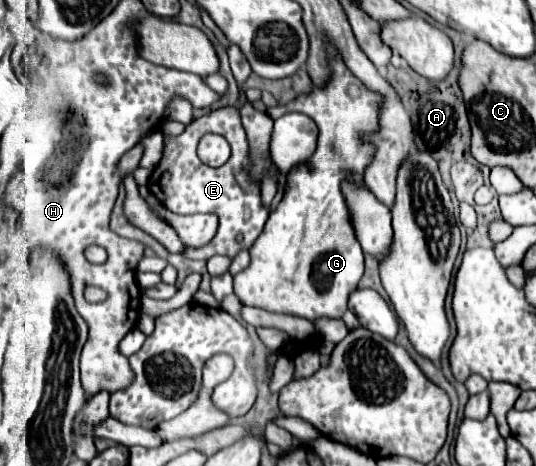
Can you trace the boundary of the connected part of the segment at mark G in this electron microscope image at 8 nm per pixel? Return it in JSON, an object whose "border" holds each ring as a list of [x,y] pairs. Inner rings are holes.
{"border":[[[334,44],[326,46],[326,60],[330,66],[330,78],[324,86],[312,86],[312,92],[296,96],[292,102],[270,108],[268,114],[276,120],[288,112],[302,112],[310,116],[320,134],[318,134],[318,146],[314,154],[294,166],[288,174],[286,192],[280,200],[280,204],[270,214],[262,236],[254,242],[250,248],[250,266],[234,276],[234,294],[242,300],[246,306],[264,308],[270,312],[282,312],[282,314],[294,314],[308,320],[316,320],[322,316],[328,318],[342,318],[344,310],[348,308],[348,296],[358,290],[358,282],[364,274],[364,254],[360,248],[360,242],[356,240],[356,232],[352,226],[352,214],[348,208],[348,202],[342,194],[342,182],[352,180],[356,184],[364,182],[366,168],[374,160],[376,146],[370,138],[380,130],[380,106],[384,102],[384,96],[366,88],[344,64],[338,48]]]}

